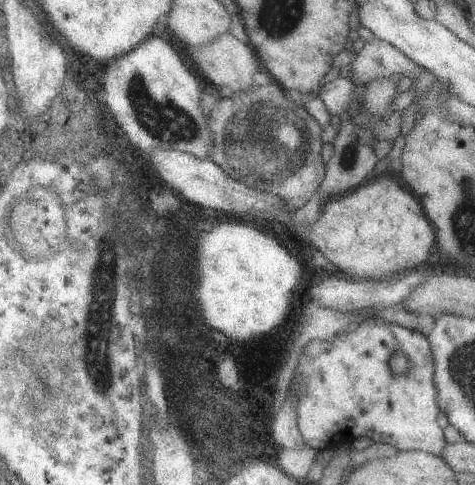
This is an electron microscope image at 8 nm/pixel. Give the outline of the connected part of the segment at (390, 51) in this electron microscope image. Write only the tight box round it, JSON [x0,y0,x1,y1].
[350,38,423,85]

